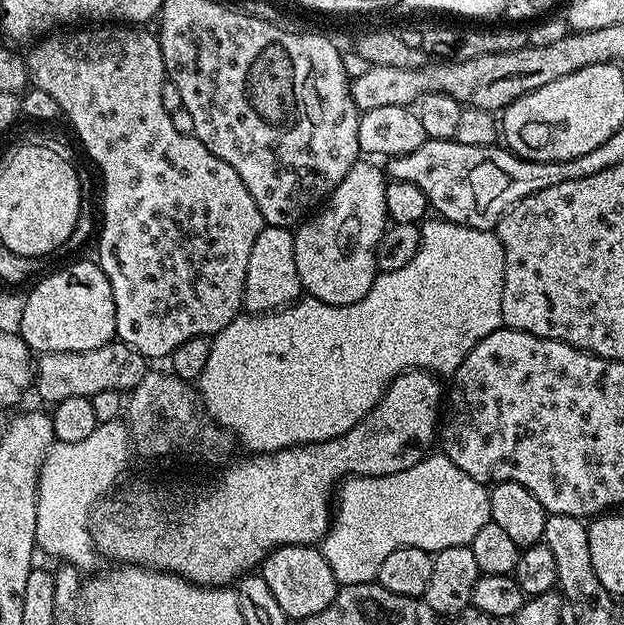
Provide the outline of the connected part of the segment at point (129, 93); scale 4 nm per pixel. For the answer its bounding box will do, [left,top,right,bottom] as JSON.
[24,26,264,358]

